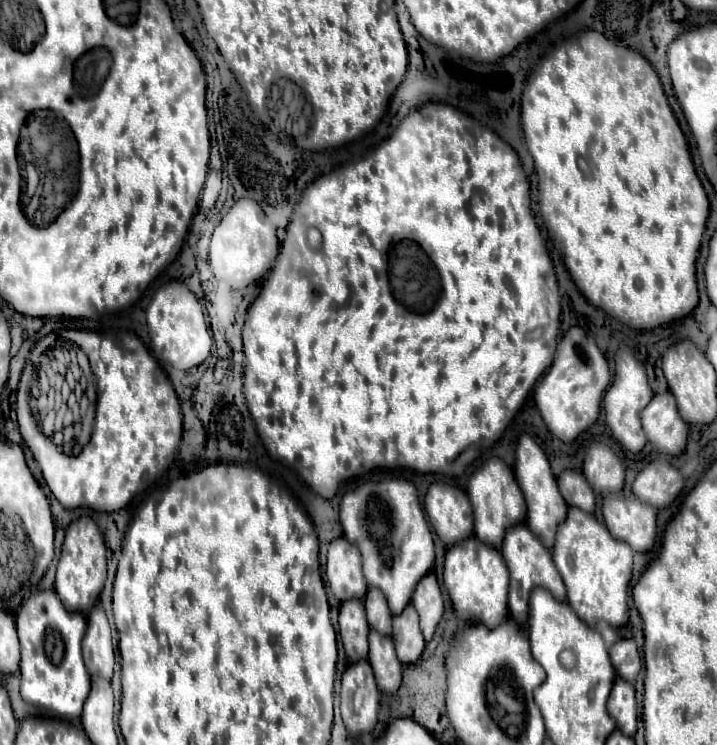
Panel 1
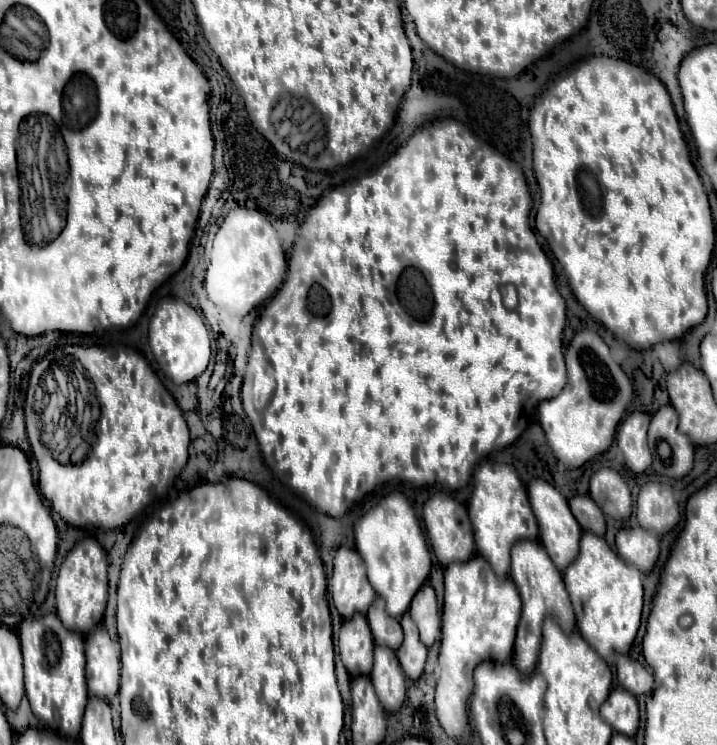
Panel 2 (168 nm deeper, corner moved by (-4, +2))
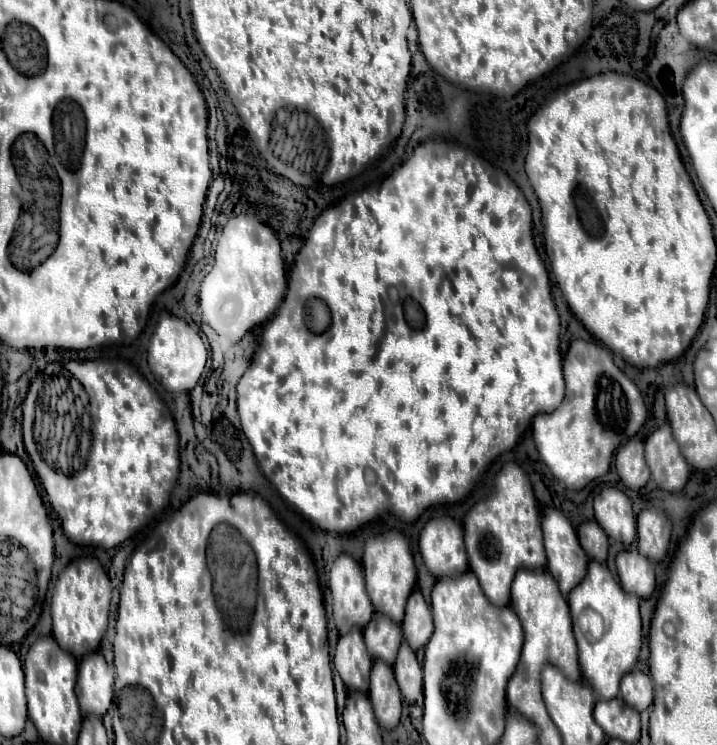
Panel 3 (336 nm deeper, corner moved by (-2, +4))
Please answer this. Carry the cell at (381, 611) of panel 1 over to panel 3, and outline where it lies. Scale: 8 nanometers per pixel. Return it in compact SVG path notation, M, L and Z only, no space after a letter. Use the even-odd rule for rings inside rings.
M373 613L369 625L363 627L363 637L373 659L383 659L389 665L395 663L399 645L403 641L403 633L397 623L393 623L389 617L381 613Z

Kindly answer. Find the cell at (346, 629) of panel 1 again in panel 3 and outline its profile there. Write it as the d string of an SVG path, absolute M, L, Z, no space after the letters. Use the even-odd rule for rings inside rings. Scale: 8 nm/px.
M353 627L349 635L341 635L335 651L335 669L339 671L349 691L369 689L369 671L373 659L367 653L365 641L361 639L361 627Z

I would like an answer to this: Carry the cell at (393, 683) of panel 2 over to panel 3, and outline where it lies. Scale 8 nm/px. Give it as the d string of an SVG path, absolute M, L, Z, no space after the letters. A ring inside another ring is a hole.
M381 659L373 663L369 697L379 725L385 729L397 727L401 717L401 691L397 687L393 667L389 663L381 663Z

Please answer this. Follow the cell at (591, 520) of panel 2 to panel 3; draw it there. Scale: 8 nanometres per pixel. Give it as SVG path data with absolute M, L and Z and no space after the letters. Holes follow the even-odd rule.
M583 521L577 527L577 535L581 541L581 547L585 549L587 557L597 559L597 561L605 561L607 557L607 535L605 531L601 531L601 525L595 521Z

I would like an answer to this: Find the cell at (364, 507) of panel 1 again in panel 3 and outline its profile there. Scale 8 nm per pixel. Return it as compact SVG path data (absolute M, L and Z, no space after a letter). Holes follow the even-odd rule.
M389 529L385 533L369 537L365 541L365 551L363 551L363 569L365 569L367 591L375 609L385 613L391 621L401 623L405 601L411 595L417 581L417 569L415 569L409 539L397 529Z

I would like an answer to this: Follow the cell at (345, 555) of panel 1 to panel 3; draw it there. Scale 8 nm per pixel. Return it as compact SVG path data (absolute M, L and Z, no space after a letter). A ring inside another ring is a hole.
M339 555L331 567L329 589L333 597L333 617L339 633L353 625L365 627L373 615L373 603L365 591L363 567L351 555Z

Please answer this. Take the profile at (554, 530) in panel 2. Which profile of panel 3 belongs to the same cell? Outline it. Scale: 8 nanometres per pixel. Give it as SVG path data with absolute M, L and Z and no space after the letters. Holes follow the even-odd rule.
M547 507L543 511L541 527L547 551L547 569L557 579L563 595L567 595L583 579L589 559L579 545L571 521L559 509Z

